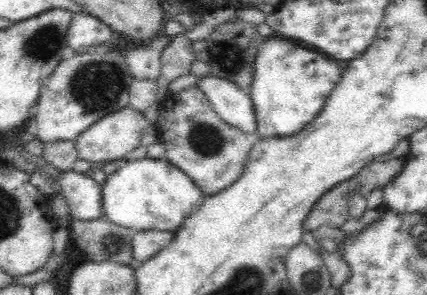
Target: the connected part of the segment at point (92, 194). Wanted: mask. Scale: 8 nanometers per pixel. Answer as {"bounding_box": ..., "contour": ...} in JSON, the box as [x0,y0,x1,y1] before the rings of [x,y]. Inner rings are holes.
{"bounding_box":[53,170,103,221],"contour":[[[71,170],[53,178],[58,184],[58,194],[69,206],[72,217],[90,221],[103,217],[102,185],[83,174]]]}

